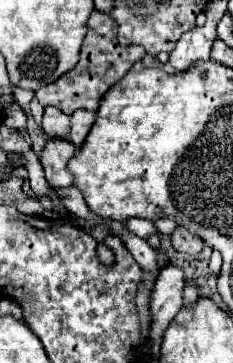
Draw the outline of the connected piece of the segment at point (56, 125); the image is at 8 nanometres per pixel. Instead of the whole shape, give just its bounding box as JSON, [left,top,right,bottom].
[42,107,70,139]

